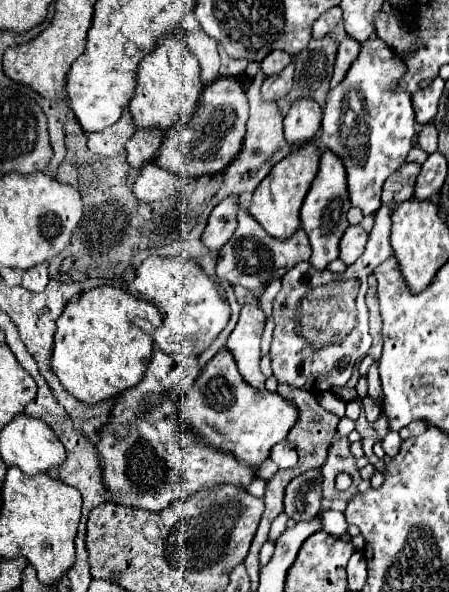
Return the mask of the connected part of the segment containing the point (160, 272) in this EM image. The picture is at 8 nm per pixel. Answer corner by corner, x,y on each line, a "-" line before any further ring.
149,256
135,270
135,278
127,290
131,290
135,298
149,300
159,308
163,324
153,332
153,340
155,346
167,354
189,352
191,356
199,356
227,326
231,314
227,300
219,294
217,282
211,280
193,258

